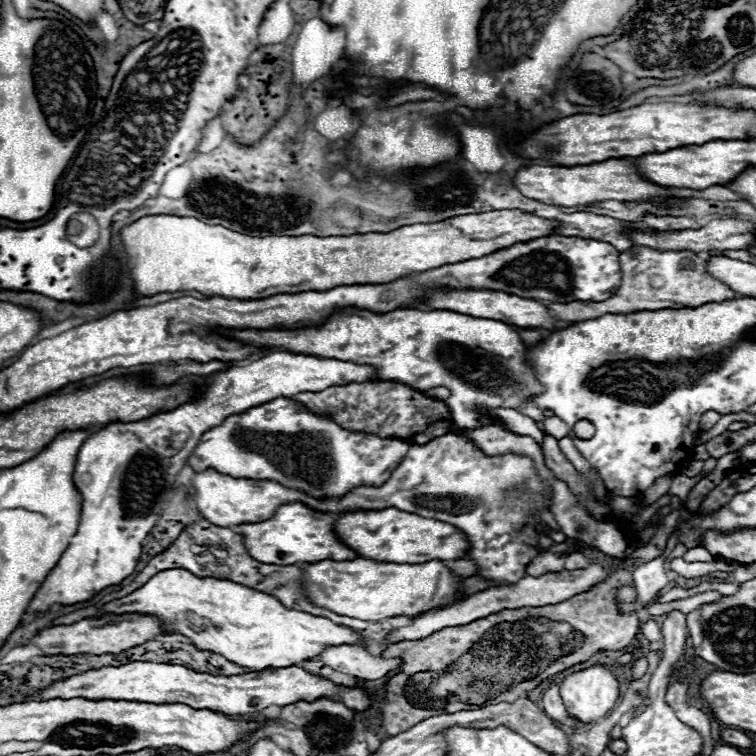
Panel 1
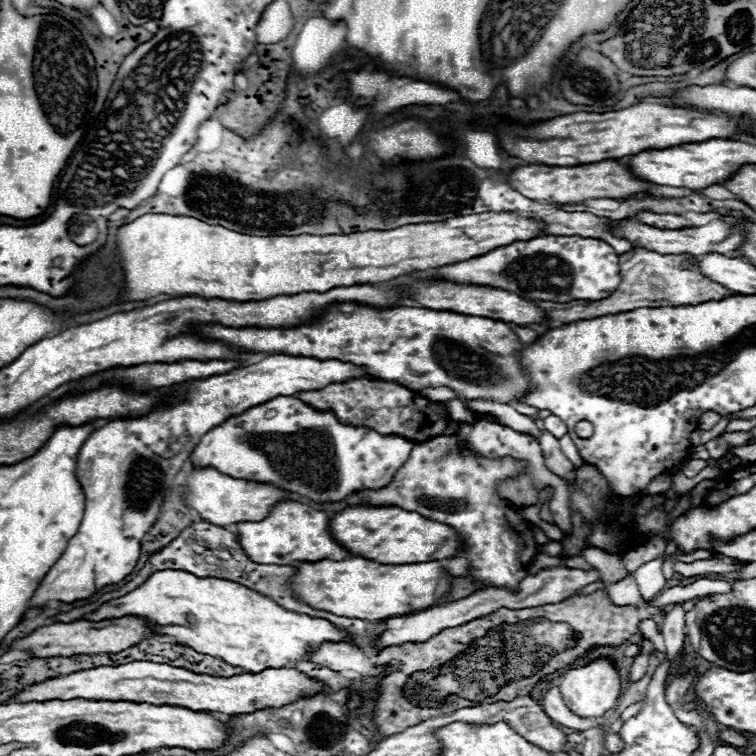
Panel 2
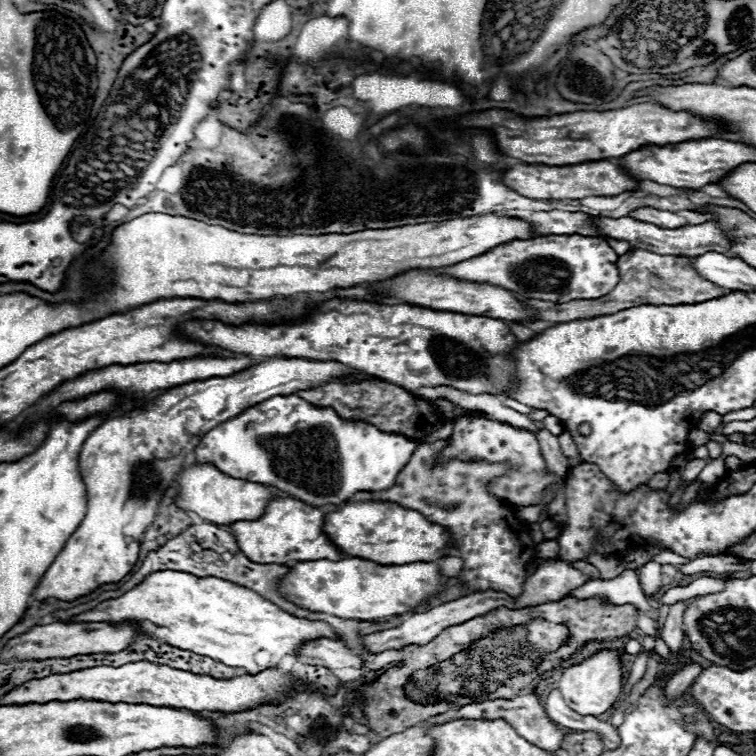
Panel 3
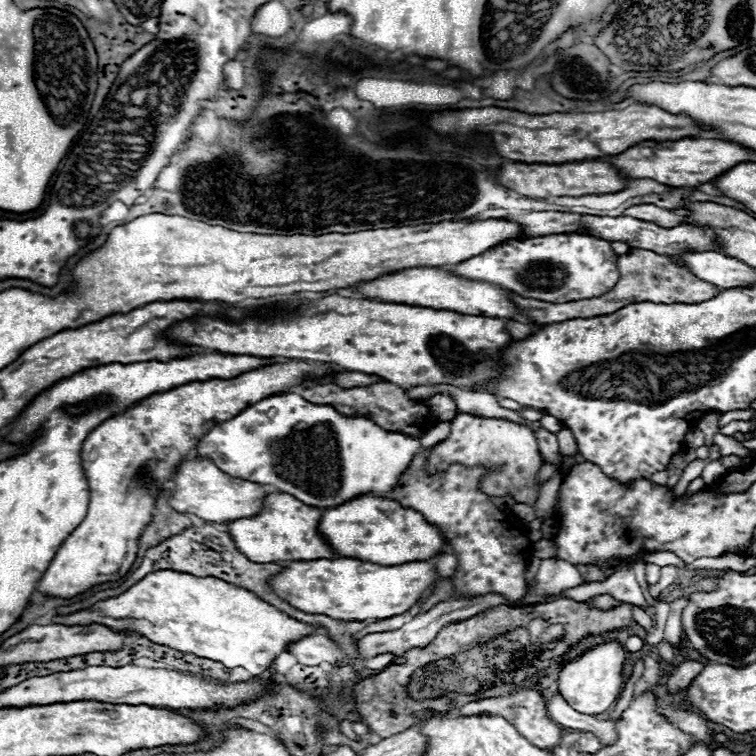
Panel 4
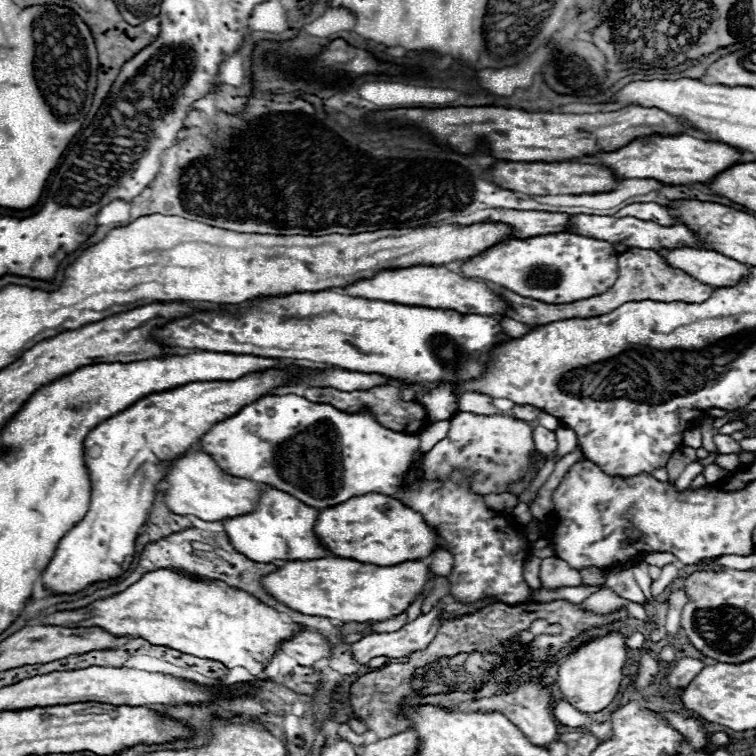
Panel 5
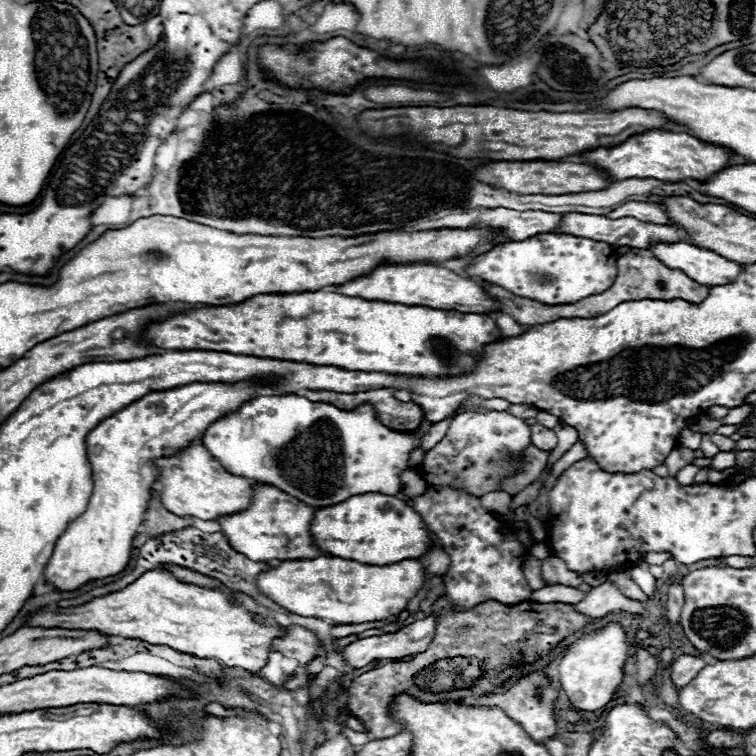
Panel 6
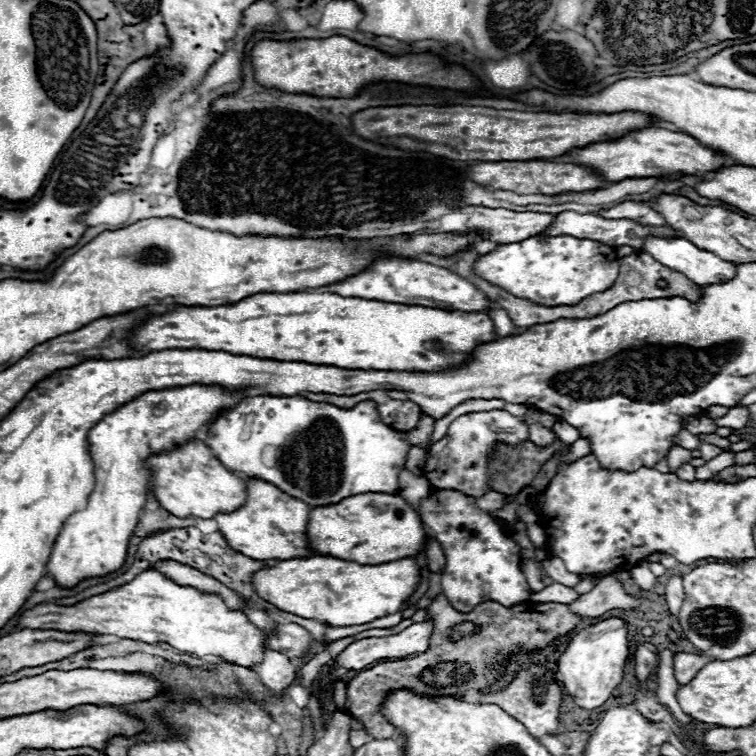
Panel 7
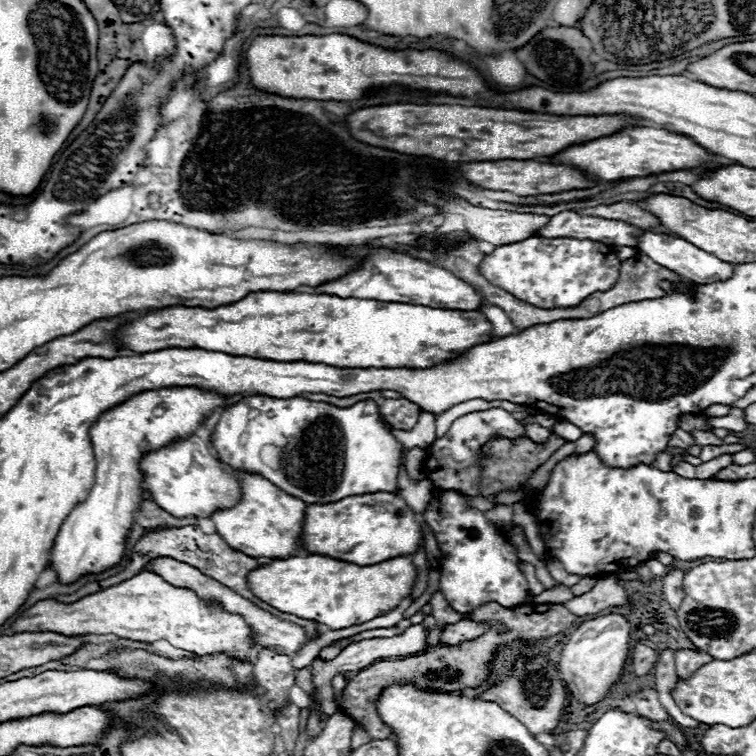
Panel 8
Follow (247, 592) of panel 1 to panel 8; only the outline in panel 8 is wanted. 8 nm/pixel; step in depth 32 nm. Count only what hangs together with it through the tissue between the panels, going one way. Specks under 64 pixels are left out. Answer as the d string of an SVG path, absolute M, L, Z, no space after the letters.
M140 572L136 576L132 576L130 580L124 580L116 586L110 586L106 590L88 594L72 604L64 604L58 600L38 600L32 608L24 610L24 614L18 616L18 620L10 626L10 630L14 634L18 632L58 632L64 636L80 636L80 634L116 634L118 638L124 640L134 640L134 642L154 642L154 640L168 640L174 648L180 650L188 650L194 652L198 656L204 654L214 654L214 652L226 652L230 656L238 656L238 658L248 658L252 662L254 652L252 648L256 646L254 640L250 638L250 628L246 626L244 618L240 618L238 614L228 614L224 610L220 610L220 606L210 608L204 602L200 602L200 598L196 598L196 594L192 594L192 590L184 590L184 588L174 588L172 584L164 582L164 578L160 578L154 572Z

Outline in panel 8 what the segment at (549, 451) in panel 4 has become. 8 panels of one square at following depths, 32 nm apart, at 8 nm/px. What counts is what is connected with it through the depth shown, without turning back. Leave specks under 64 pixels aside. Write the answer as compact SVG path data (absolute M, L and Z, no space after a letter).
M536 422L524 424L524 430L526 430L526 436L532 438L534 442L546 442L548 436L550 436L550 430L544 428L544 426L540 426L540 424L536 424Z

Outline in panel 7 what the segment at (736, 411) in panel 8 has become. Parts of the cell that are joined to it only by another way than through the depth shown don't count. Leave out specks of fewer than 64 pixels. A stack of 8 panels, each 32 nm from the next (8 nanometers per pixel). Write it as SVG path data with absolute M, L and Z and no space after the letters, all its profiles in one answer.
M730 408L726 416L714 420L718 428L734 428L734 430L742 430L746 428L746 418L748 418L748 408Z

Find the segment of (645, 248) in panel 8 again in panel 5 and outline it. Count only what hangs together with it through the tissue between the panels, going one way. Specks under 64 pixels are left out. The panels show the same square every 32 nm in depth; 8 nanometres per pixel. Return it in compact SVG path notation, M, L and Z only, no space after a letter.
M680 246L674 250L658 250L658 256L662 256L670 266L680 268L698 282L710 286L732 286L732 282L738 282L744 274L748 274L744 264L714 250Z

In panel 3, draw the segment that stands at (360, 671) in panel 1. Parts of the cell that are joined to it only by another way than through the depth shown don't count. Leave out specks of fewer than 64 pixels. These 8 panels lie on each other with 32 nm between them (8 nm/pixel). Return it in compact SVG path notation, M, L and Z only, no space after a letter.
M318 638L318 640L308 640L300 646L298 658L304 664L318 664L318 666L328 666L330 670L336 668L362 668L362 658L354 656L348 648L344 648L342 642L330 640L330 638Z

